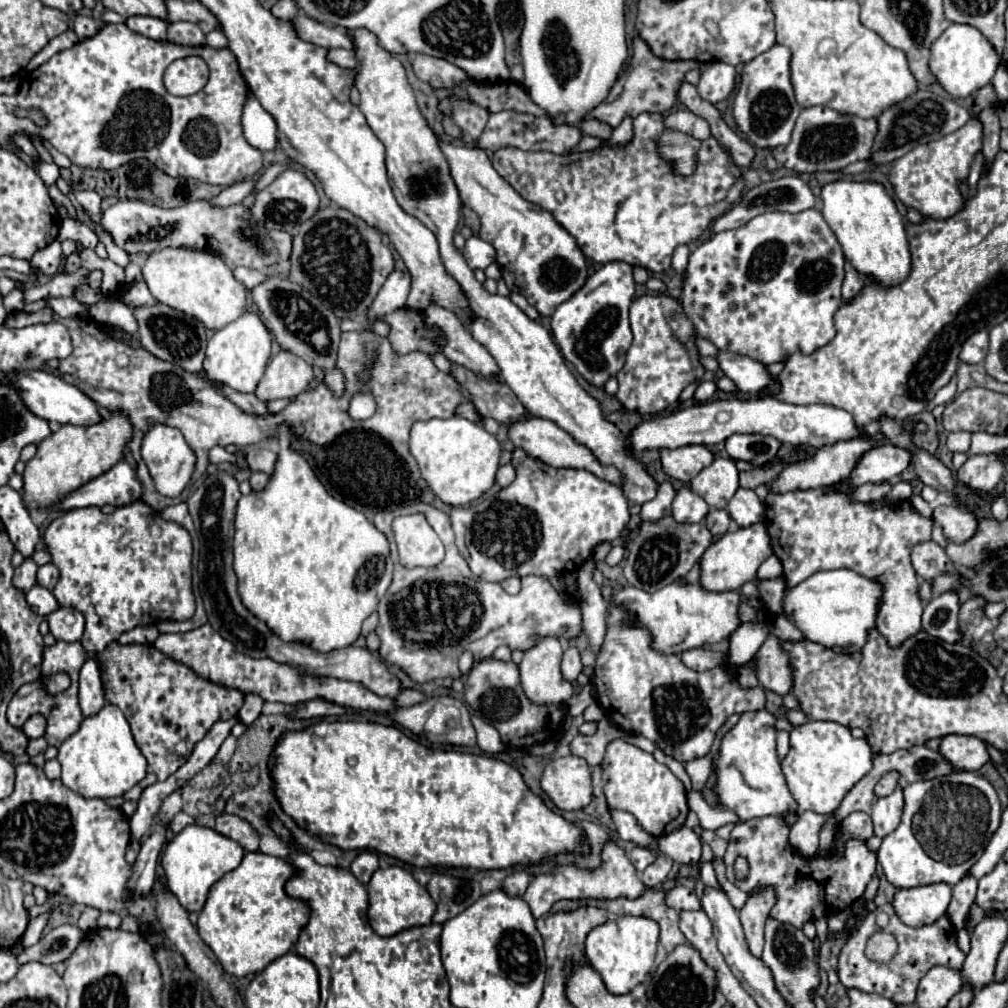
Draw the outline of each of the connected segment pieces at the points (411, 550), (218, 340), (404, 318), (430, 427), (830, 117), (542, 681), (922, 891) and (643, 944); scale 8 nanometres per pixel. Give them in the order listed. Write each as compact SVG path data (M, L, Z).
M421 512L395 518L391 528L403 566L437 566L443 560L445 548Z
M245 312L241 318L237 318L235 322L227 324L225 328L221 328L213 334L213 338L207 344L203 370L205 370L207 378L215 384L231 386L237 392L255 392L255 388L265 372L269 356L271 356L269 330L261 322L259 314Z
M401 308L383 318L391 326L389 342L399 354L407 354L413 350L433 354L437 352L437 344L433 338L439 334L437 328L427 328L423 322L423 314L417 310Z
M461 416L415 422L411 428L409 448L419 464L423 480L445 504L467 506L487 492L495 482L501 456L499 442L493 434Z
M827 106L803 108L791 142L785 146L785 154L777 154L777 162L795 172L817 172L817 170L843 170L851 162L865 160L871 154L873 138L877 136L877 120L865 120L835 112Z
M543 638L537 646L523 654L519 676L525 696L533 704L565 704L573 696L573 684L563 680L559 670L561 654L563 648L557 638Z
M927 884L897 890L891 906L907 926L925 926L945 916L949 900L951 888L947 884Z
M619 916L613 918L587 934L585 960L601 976L605 988L611 994L627 994L643 982L647 972L655 966L659 926L649 918Z

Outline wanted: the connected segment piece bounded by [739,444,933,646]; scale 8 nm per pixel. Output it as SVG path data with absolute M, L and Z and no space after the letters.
M781 446L781 450L777 452L777 456L771 460L769 468L757 466L751 468L747 472L739 472L739 486L743 488L757 488L759 484L765 484L769 494L767 494L767 532L771 538L771 546L775 556L781 560L783 570L785 570L785 582L789 588L797 586L799 582L803 582L805 578L809 578L815 572L821 570L829 570L831 568L849 568L865 578L873 578L875 582L881 582L881 586L885 586L885 594L881 596L881 606L877 610L877 630L887 638L887 642L891 646L899 646L903 640L907 640L909 636L917 634L921 630L921 614L923 614L923 604L917 596L919 590L919 580L917 574L911 566L911 550L913 546L931 540L931 528L933 528L933 520L931 518L923 518L909 500L901 500L897 504L879 504L879 502L853 502L851 500L851 492L849 490L833 490L831 486L821 486L821 488L813 488L813 490L793 490L793 492L785 492L785 494L777 494L771 490L771 482L781 474L781 470L787 464L799 462L809 458L807 452L795 448L795 446Z

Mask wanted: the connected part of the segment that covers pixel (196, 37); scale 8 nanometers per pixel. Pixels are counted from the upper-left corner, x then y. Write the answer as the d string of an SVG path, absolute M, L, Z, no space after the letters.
M171 22L167 26L167 40L185 46L201 46L205 44L205 34L193 22Z

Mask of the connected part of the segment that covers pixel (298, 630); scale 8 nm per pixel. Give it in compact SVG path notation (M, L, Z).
M283 422L277 432L279 460L267 486L261 492L243 496L237 506L233 538L237 592L243 606L261 618L281 640L309 642L313 650L321 652L341 650L359 638L363 620L377 610L379 598L391 584L393 562L389 558L389 544L385 534L365 514L327 494L307 460L289 448L287 430L291 426Z

